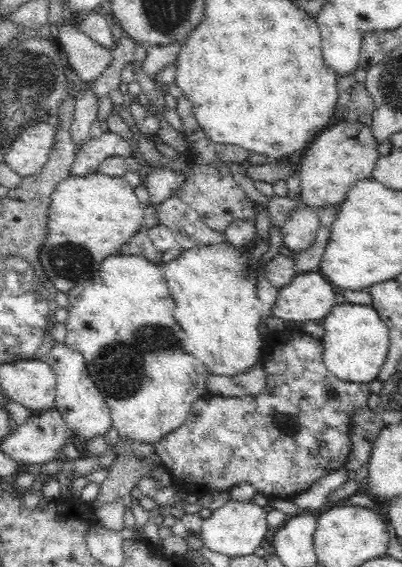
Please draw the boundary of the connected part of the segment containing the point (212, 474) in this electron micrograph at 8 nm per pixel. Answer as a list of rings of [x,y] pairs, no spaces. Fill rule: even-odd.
[[[284,329],[277,333],[267,333],[263,336],[261,363],[263,364],[264,376],[266,377],[265,389],[256,396],[232,398],[224,396],[210,396],[206,394],[195,401],[191,412],[187,415],[185,423],[179,425],[171,433],[163,435],[154,446],[156,453],[161,457],[161,461],[174,482],[178,483],[183,491],[188,495],[195,496],[205,495],[206,493],[229,492],[232,487],[240,483],[252,484],[258,493],[262,493],[269,499],[273,500],[289,500],[295,493],[309,489],[313,483],[321,479],[324,475],[331,473],[333,470],[344,466],[347,463],[348,455],[351,449],[351,424],[355,414],[369,409],[367,401],[369,401],[369,388],[366,383],[345,383],[336,375],[333,375],[323,363],[322,353],[324,347],[322,340],[312,337],[310,334],[303,332],[301,329]],[[273,335],[275,343],[269,347],[270,338]]]

